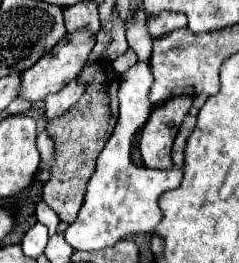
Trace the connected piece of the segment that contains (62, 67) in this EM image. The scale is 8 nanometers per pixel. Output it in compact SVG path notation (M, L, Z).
M80 29L80 31L72 33L72 35L66 35L66 39L60 41L48 55L44 55L34 67L30 67L28 71L22 73L18 97L34 103L34 101L44 101L50 93L60 91L64 85L68 85L72 79L76 79L80 75L92 47L94 47L94 37L92 37L92 33L88 29Z

